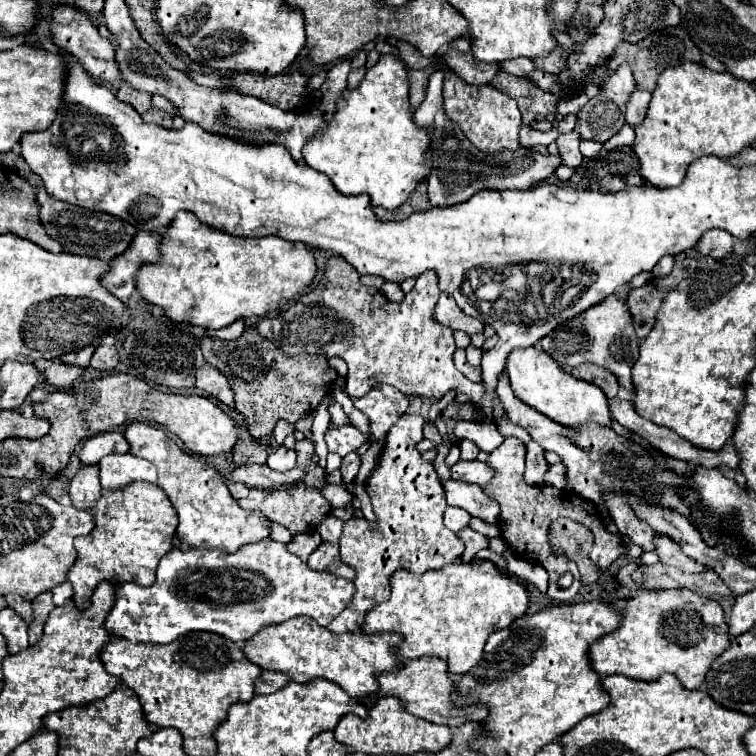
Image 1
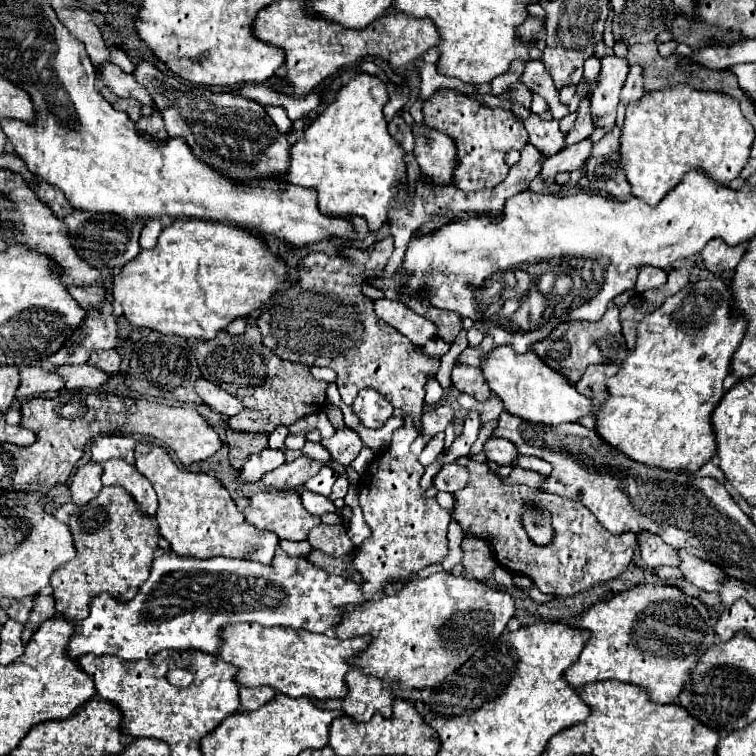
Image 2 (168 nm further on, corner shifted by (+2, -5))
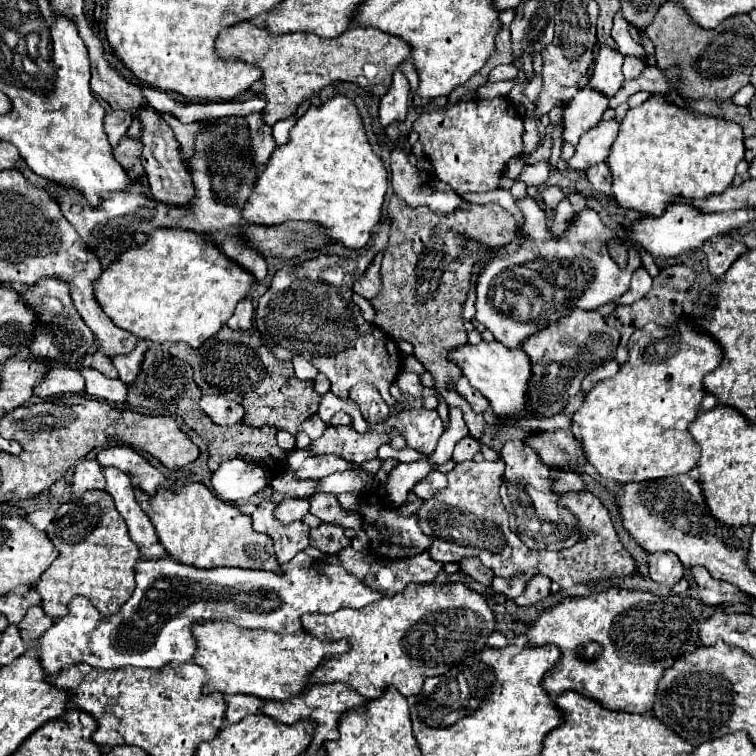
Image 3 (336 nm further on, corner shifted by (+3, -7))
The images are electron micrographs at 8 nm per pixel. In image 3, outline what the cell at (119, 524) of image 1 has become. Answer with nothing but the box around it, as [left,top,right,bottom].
[37,490,141,618]

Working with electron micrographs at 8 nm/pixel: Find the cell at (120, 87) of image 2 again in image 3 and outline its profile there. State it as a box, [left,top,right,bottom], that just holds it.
[139,106,193,206]

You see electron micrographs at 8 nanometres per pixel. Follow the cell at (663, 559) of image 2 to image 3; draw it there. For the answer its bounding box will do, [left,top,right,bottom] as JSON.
[649,552,683,586]

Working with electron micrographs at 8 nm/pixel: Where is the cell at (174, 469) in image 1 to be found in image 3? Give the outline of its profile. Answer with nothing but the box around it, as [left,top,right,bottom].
[135,482,281,572]

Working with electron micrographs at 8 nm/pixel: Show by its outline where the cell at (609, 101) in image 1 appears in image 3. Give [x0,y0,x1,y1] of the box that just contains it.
[589,46,625,98]

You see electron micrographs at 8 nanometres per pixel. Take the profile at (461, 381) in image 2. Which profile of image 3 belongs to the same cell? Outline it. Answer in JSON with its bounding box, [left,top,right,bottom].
[455,376,489,412]

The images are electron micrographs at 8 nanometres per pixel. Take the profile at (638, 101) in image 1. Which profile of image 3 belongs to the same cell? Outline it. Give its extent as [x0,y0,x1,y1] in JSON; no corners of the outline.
[623,56,645,78]

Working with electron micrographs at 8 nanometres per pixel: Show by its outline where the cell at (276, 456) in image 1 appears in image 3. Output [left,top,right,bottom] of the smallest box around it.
[211,460,275,502]

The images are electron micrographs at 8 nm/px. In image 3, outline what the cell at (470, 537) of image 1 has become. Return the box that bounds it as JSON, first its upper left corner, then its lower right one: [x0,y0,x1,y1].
[459,558,493,586]

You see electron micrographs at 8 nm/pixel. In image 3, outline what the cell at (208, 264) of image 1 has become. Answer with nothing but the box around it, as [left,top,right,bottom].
[95,228,255,348]

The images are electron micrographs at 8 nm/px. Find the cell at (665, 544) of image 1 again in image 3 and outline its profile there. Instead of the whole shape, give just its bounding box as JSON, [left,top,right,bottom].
[691,568,747,606]

